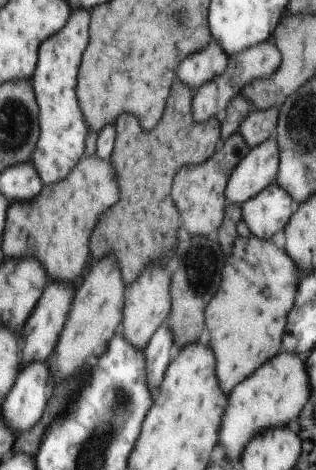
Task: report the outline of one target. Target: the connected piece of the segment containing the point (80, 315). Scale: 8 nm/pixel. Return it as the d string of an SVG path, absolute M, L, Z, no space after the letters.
M114 254L102 256L100 262L94 262L88 274L84 276L82 284L76 286L70 310L66 314L64 328L58 336L58 342L54 346L54 364L50 366L50 378L54 384L60 384L62 380L68 380L72 374L84 374L82 368L88 366L90 358L97 359L104 353L116 326L120 324L122 316L122 292L124 286L118 276L118 262Z

